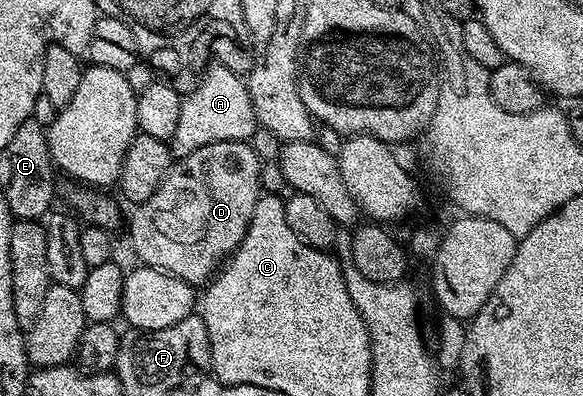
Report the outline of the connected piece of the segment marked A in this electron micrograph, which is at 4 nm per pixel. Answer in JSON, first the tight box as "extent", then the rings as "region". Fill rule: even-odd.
{"extent":[169,64,257,159],"region":[[[218,64],[208,65],[206,70],[183,94],[181,117],[177,120],[177,129],[173,131],[169,143],[176,159],[189,156],[189,152],[197,152],[197,148],[205,148],[205,144],[217,144],[221,140],[246,142],[255,135],[257,123],[246,81],[229,68]]]}

